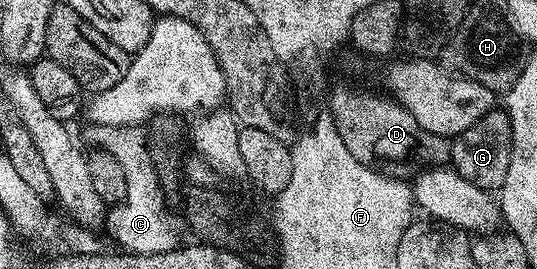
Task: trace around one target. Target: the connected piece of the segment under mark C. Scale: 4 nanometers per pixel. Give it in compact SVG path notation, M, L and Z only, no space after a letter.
M101 127L96 130L98 142L103 143L103 147L109 153L115 155L115 159L119 159L119 163L123 163L123 167L127 171L127 191L125 198L118 201L105 213L103 217L103 226L118 241L122 250L131 253L166 253L172 249L178 248L177 233L173 230L173 221L169 218L169 209L165 206L167 194L161 188L161 184L156 181L157 172L153 166L153 157L150 146L141 137L137 137L138 130L133 127Z

